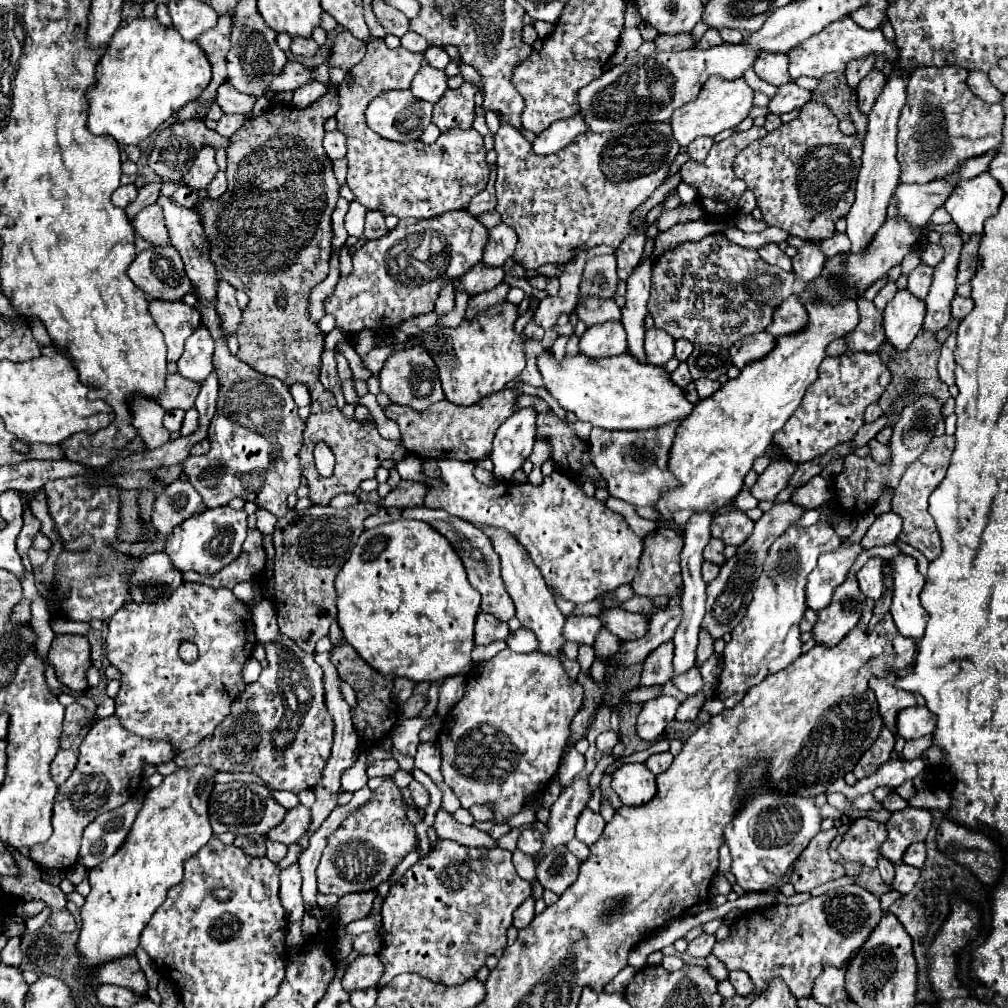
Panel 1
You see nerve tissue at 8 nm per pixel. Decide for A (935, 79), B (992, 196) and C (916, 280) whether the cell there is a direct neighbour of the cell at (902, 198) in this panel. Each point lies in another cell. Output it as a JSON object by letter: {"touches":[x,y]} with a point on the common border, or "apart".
{"A":{"touches":[919,183]},"B":{"touches":[950,195]},"C":"apart"}

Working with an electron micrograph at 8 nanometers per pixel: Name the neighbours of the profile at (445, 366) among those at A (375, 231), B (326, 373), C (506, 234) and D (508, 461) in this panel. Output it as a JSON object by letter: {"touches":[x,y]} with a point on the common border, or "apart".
{"A":"apart","B":"apart","C":"apart","D":"apart"}

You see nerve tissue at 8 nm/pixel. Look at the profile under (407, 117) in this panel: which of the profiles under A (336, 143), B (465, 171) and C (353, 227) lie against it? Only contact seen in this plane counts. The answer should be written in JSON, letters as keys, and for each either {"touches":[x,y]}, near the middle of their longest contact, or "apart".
{"A":"apart","B":{"touches":[375,131]},"C":"apart"}

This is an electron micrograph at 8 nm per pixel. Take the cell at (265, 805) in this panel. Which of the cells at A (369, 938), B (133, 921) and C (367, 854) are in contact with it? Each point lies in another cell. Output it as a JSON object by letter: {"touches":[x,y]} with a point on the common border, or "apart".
{"A":"apart","B":{"touches":[207,811]},"C":"apart"}

